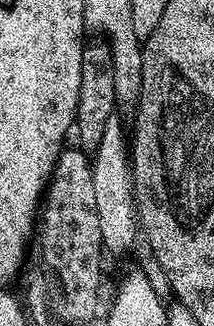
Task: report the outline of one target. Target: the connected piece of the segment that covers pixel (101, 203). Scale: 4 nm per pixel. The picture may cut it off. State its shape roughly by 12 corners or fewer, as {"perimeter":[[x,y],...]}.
{"perimeter":[[120,117],[91,158],[104,249],[139,236],[131,154]]}

